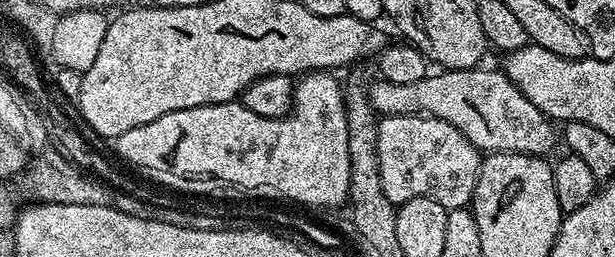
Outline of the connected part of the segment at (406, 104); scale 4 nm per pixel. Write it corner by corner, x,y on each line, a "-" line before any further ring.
446,69
440,70
440,75
429,73
421,81
413,81
410,85
397,85
393,81
385,81
381,78
376,78
370,84
369,90
371,93
371,104
375,110
375,114
382,117
384,115
431,115
435,119
441,121
449,121
449,125
456,127
461,134
476,147
480,153
494,153
500,151
501,153
521,153
522,155
541,155
544,157
550,156
550,151
555,147
555,139
557,143
557,127
552,120
548,119
546,115
541,113
541,109
537,109
537,105
533,105
533,101
529,101
529,97
525,97
525,93
521,93
521,89
517,89
517,85
513,85
509,81
507,75
503,74
502,70
495,69
495,71
483,71
484,69
472,69
470,71
448,71

